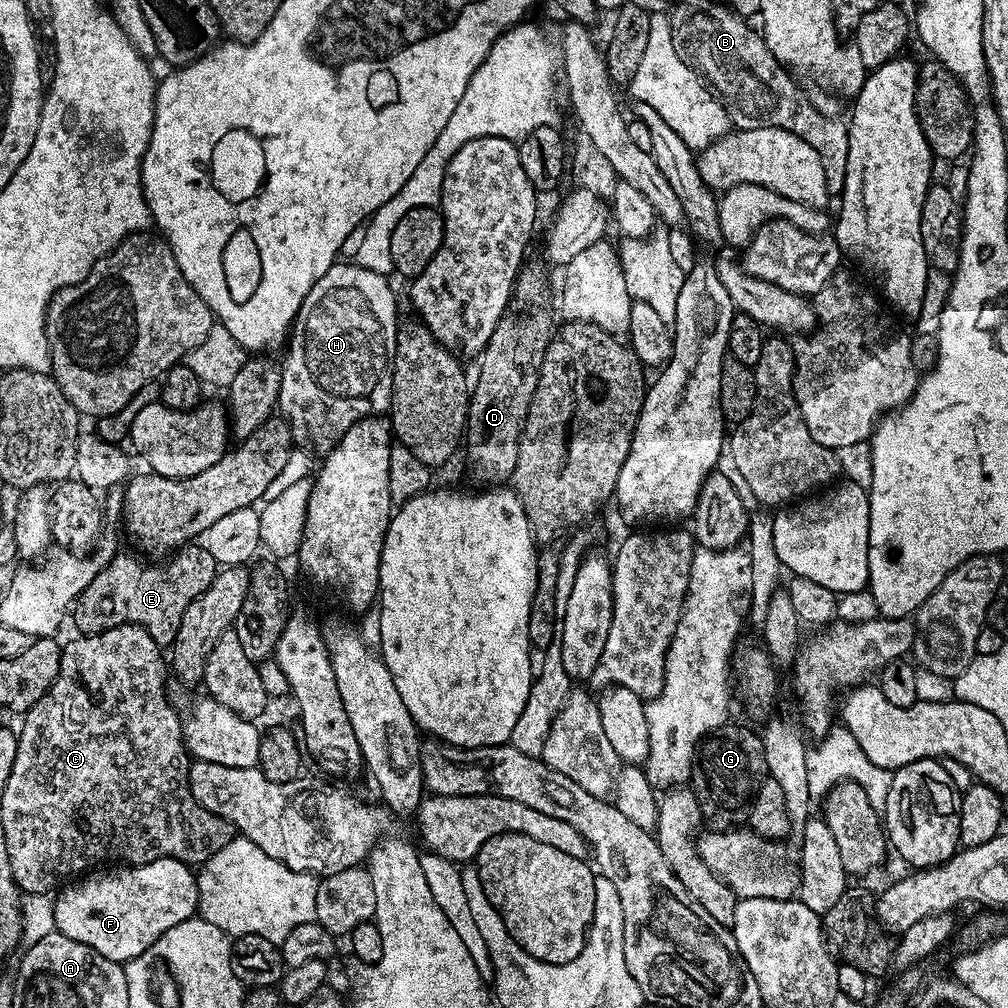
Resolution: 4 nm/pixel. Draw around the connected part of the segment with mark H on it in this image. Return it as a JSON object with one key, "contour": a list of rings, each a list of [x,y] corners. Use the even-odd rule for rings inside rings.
{"contour":[[[337,262],[314,282],[310,294],[301,302],[300,315],[294,321],[286,344],[288,357],[282,360],[278,401],[279,415],[287,420],[295,447],[306,448],[313,454],[327,454],[350,426],[367,416],[389,411],[398,319],[396,296],[388,283],[389,277],[374,274],[374,270],[359,268],[354,262]]]}

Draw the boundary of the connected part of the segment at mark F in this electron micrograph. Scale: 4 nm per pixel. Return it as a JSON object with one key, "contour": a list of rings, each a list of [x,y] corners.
{"contour":[[[167,856],[149,864],[117,868],[120,868],[117,872],[93,871],[88,874],[93,874],[93,876],[88,876],[85,880],[77,879],[75,882],[65,883],[55,893],[52,905],[56,931],[61,932],[66,938],[74,938],[74,942],[82,942],[98,950],[98,954],[106,958],[117,962],[127,962],[138,958],[153,942],[162,938],[166,930],[178,926],[178,922],[193,919],[197,915],[200,903],[198,902],[196,872],[189,865],[183,864],[181,860]]]}

